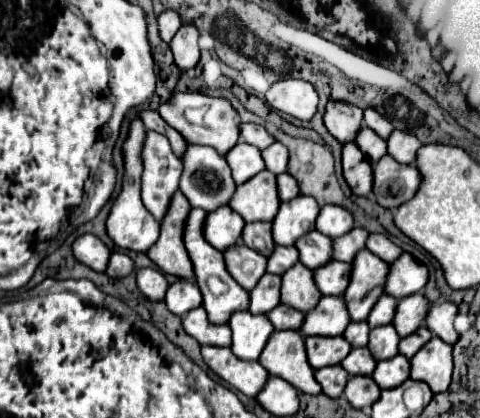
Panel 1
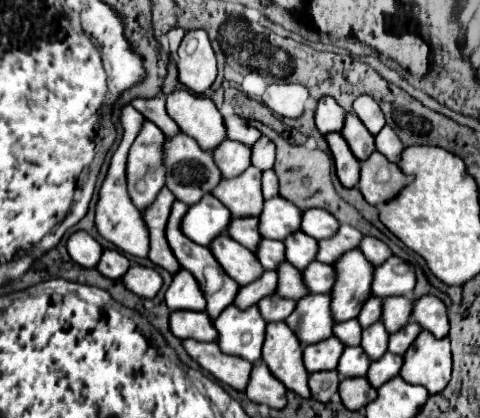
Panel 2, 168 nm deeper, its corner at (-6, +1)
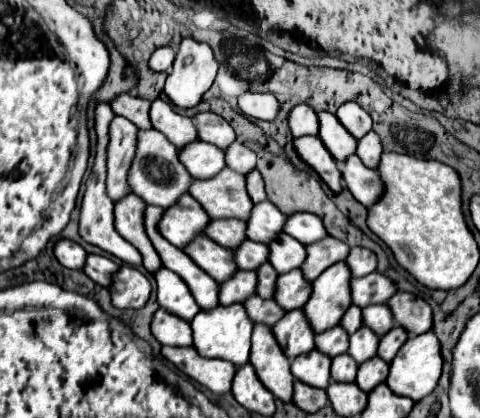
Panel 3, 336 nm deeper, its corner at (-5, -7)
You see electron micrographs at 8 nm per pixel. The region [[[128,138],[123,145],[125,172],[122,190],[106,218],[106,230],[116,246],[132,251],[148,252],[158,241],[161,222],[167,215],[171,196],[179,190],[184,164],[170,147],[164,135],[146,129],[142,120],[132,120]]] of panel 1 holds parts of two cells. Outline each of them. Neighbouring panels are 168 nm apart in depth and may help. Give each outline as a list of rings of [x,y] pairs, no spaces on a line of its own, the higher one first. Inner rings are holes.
[[[136,118],[132,120],[128,138],[123,145],[123,159],[125,172],[123,175],[122,190],[112,204],[112,210],[106,218],[106,230],[111,240],[116,246],[132,251],[148,252],[150,246],[158,241],[158,236],[161,230],[161,222],[155,220],[151,216],[150,211],[144,207],[141,198],[141,177],[143,172],[142,150],[146,139],[147,129],[142,120]]]
[[[147,130],[146,139],[142,150],[143,172],[141,177],[141,198],[144,207],[150,211],[155,220],[162,222],[167,215],[171,203],[171,196],[179,190],[179,182],[182,177],[184,164],[182,158],[178,158],[170,147],[170,143],[164,135],[157,131]]]

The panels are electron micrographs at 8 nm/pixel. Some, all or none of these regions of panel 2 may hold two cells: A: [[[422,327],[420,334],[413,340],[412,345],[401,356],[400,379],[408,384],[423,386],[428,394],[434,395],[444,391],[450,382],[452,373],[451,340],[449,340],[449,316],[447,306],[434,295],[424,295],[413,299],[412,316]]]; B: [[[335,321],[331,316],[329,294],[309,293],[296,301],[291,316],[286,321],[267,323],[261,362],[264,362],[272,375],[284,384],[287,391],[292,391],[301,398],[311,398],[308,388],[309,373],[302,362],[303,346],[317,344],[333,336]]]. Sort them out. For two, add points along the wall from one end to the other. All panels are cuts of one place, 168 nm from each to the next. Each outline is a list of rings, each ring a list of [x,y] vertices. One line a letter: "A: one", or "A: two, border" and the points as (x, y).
A: two, border (422, 329), (427, 329), (435, 337), (447, 336)
B: two, border (285, 321), (287, 327), (295, 335), (296, 340), (302, 347)

